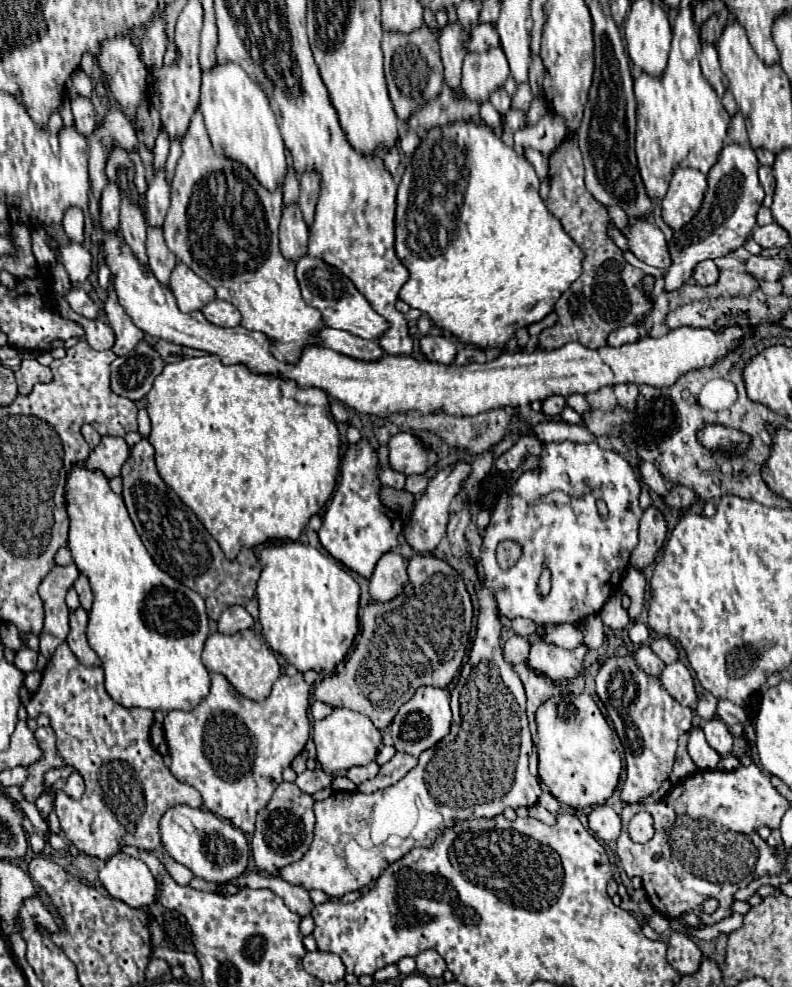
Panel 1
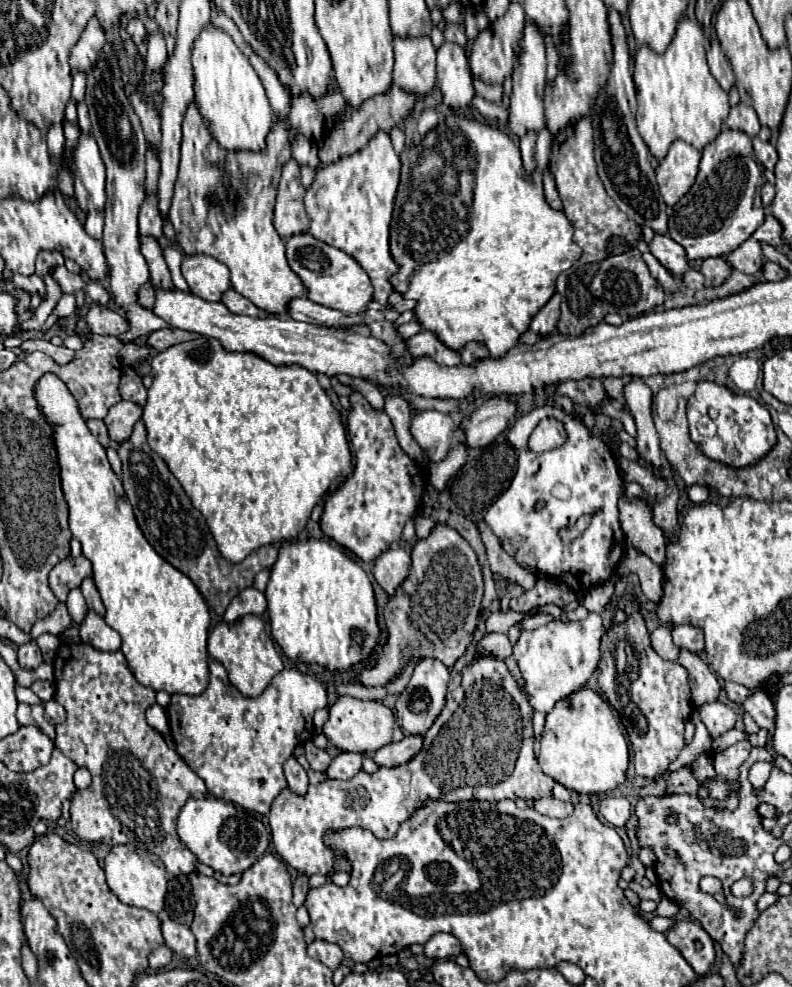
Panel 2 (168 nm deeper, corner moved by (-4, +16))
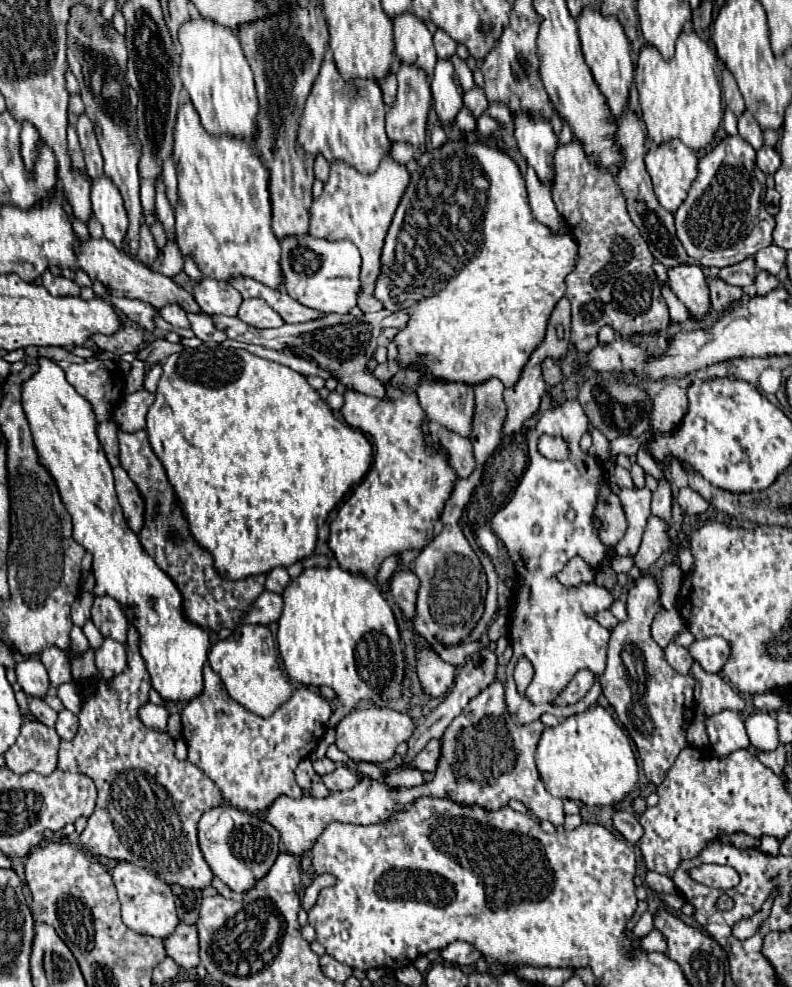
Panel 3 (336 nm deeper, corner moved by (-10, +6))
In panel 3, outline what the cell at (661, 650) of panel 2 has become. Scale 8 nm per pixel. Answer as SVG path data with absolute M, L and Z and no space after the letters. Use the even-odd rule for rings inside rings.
M670 642L668 648L664 650L668 664L678 672L678 674L690 674L690 666L694 662L694 658L690 656L690 652L684 646L678 646L676 642Z

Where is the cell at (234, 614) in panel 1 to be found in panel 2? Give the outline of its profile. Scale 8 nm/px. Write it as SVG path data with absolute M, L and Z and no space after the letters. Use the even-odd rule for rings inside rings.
M246 588L230 602L230 606L224 614L224 620L234 622L234 620L248 616L248 614L262 614L264 610L266 610L264 594L258 592L256 588Z

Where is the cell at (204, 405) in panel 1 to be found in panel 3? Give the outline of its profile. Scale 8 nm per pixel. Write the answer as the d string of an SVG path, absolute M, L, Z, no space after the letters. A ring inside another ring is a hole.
M186 348L178 354L172 354L164 362L164 372L158 382L156 400L148 410L146 416L146 432L152 444L154 454L162 462L168 480L176 492L176 498L180 500L182 514L190 524L190 532L194 540L212 554L216 572L226 580L244 580L254 574L268 574L272 568L278 566L292 566L308 556L312 556L316 546L316 534L318 528L328 518L330 510L344 498L346 492L350 492L352 486L360 484L364 474L368 472L372 464L372 442L368 436L356 428L350 428L348 424L338 422L332 416L332 410L328 404L316 394L316 390L306 382L306 378L298 372L294 372L288 366L258 358L250 354L248 350L232 350L232 348L206 348L206 350L192 350Z

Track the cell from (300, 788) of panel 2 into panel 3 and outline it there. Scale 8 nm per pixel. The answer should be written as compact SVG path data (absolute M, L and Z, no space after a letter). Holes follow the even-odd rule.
M304 758L304 760L298 764L298 768L296 768L296 782L300 784L300 788L302 788L304 792L310 790L310 780L312 780L314 774L316 774L316 772L314 772L314 768L312 768L312 760L310 760L310 758Z

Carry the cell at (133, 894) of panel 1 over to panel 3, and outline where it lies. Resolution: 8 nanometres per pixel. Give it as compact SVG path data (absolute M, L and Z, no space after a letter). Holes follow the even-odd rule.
M118 862L114 868L114 884L122 904L122 920L136 934L148 934L154 938L168 938L178 926L178 914L174 904L174 894L168 884L160 882L152 872L132 866L130 862Z

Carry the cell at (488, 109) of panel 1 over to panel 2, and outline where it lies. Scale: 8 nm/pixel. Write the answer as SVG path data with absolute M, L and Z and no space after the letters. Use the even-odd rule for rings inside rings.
M444 42L438 48L438 88L442 90L444 102L454 110L466 108L476 96L472 74L464 48L454 42Z

